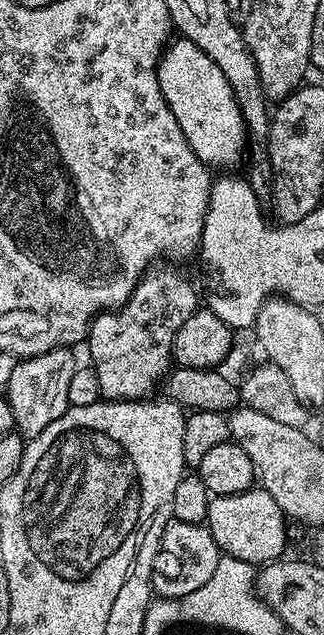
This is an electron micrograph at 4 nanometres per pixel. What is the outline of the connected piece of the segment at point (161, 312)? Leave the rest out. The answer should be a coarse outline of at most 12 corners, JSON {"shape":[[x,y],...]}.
{"shape":[[147,269],[84,345],[107,401],[142,401],[200,293]]}

